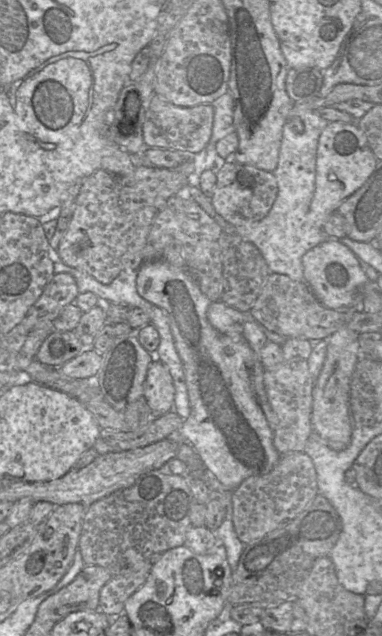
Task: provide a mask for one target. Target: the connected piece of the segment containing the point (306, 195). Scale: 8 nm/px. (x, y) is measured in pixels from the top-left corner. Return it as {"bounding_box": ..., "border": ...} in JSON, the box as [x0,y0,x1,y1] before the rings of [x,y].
{"bounding_box":[177,111,329,282],"border":[[[307,111],[298,117],[304,126],[302,133],[291,130],[289,120],[283,126],[282,140],[276,169],[272,172],[277,183],[277,196],[268,214],[259,222],[235,227],[218,215],[211,198],[206,197],[198,186],[187,184],[177,196],[194,200],[225,233],[239,235],[252,243],[261,253],[270,273],[289,277],[295,282],[304,282],[302,257],[309,250],[329,238],[323,229],[309,226],[307,213],[315,189],[315,164],[321,132],[329,123],[316,111]]]}

